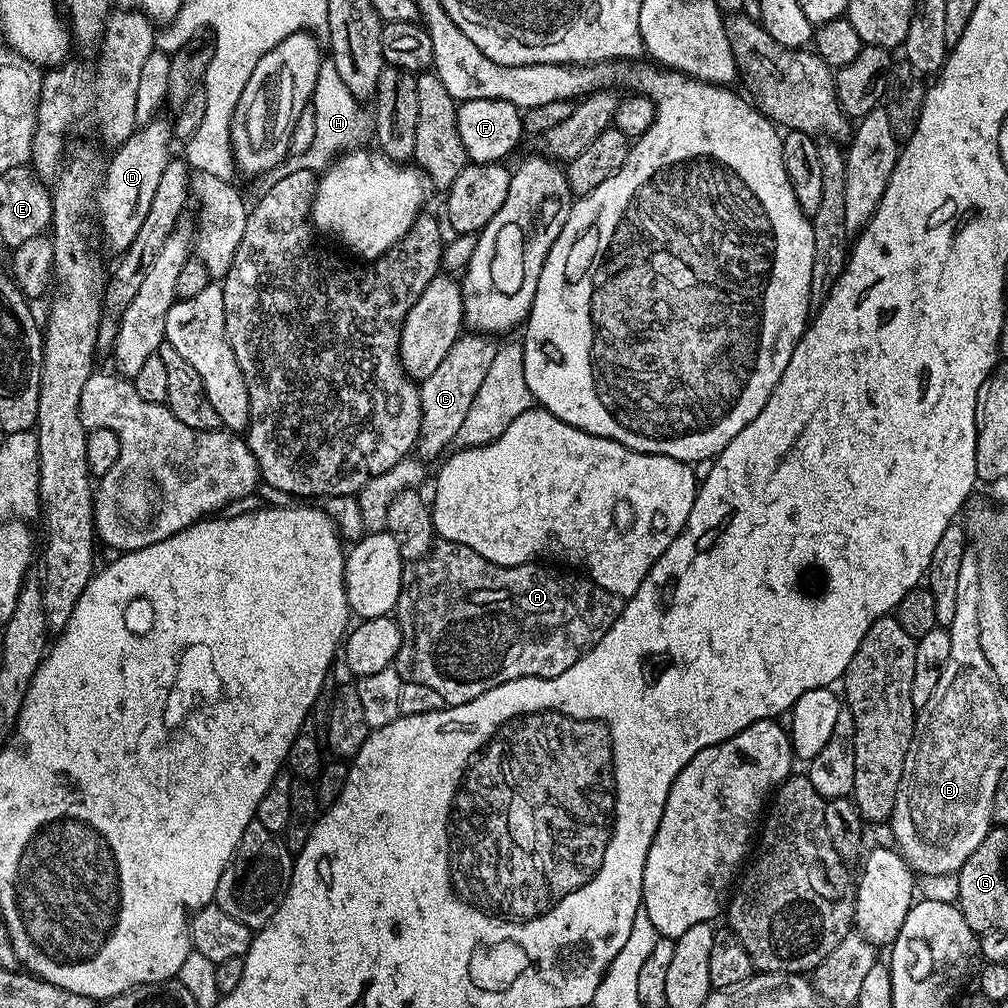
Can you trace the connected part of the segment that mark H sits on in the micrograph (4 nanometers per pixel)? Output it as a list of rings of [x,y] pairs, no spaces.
[[[330,56],[323,57],[320,61],[318,79],[315,82],[310,106],[314,110],[315,129],[309,149],[304,150],[302,154],[289,153],[278,166],[261,173],[254,182],[257,193],[263,194],[275,183],[282,182],[287,175],[296,174],[300,170],[310,170],[318,174],[325,170],[341,152],[367,147],[375,139],[376,123],[373,115],[362,109],[364,107],[361,101],[347,89]]]

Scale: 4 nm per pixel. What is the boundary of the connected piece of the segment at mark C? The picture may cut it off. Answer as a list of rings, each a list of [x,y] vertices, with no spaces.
[[[461,334],[450,346],[446,358],[430,374],[430,378],[419,381],[420,405],[420,435],[418,439],[419,451],[428,456],[436,456],[439,452],[449,451],[448,443],[455,441],[462,418],[470,410],[470,402],[474,402],[474,394],[478,394],[478,386],[486,382],[486,374],[490,370],[490,362],[494,362],[494,354],[498,347],[497,341],[488,334]]]

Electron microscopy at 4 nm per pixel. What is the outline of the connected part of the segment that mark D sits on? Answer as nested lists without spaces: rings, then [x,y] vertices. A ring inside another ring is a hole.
[[[155,118],[137,127],[131,138],[113,151],[116,153],[107,161],[104,183],[96,193],[94,212],[98,217],[98,228],[104,231],[109,246],[116,254],[123,254],[130,242],[138,238],[138,230],[142,230],[142,222],[146,222],[146,213],[150,211],[150,202],[154,202],[154,194],[158,191],[158,182],[166,171],[168,161],[173,159],[173,125],[162,119]]]

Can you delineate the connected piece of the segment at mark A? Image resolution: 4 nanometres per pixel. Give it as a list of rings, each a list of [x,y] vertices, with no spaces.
[[[446,538],[437,539],[424,557],[404,565],[402,586],[394,613],[398,626],[402,630],[402,646],[398,657],[399,667],[406,673],[407,679],[422,682],[422,686],[430,686],[430,690],[442,694],[444,703],[448,706],[465,704],[486,694],[486,690],[494,690],[494,686],[502,686],[506,682],[514,682],[518,678],[530,678],[531,676],[554,678],[558,674],[562,674],[562,670],[570,670],[570,666],[574,666],[574,662],[578,662],[578,658],[586,655],[593,645],[600,641],[602,634],[606,634],[606,630],[610,630],[610,626],[614,626],[622,607],[621,597],[610,594],[610,590],[598,586],[593,580],[587,579],[583,575],[580,576],[567,576],[564,572],[543,568],[540,562],[521,562],[514,566],[506,566],[502,562],[482,558],[482,554],[476,552],[470,544],[450,542]]]

